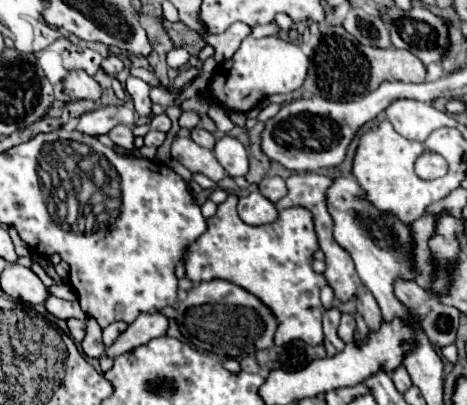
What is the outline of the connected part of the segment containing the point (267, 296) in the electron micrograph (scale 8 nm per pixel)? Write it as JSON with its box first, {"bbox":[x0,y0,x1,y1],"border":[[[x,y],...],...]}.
{"bbox":[184,194,326,344],"border":[[[228,194],[228,198],[218,204],[218,212],[208,218],[208,230],[192,248],[188,248],[188,256],[184,256],[186,266],[186,278],[194,284],[204,280],[228,280],[246,292],[252,292],[256,298],[262,300],[264,306],[272,308],[272,314],[278,320],[278,330],[274,336],[274,344],[288,344],[292,340],[304,340],[306,344],[322,344],[322,314],[324,306],[320,302],[320,290],[326,286],[326,280],[322,274],[316,274],[312,270],[312,254],[318,250],[318,240],[312,224],[312,214],[306,208],[286,208],[280,212],[278,220],[264,226],[250,226],[244,224],[236,212],[238,196]]]}

